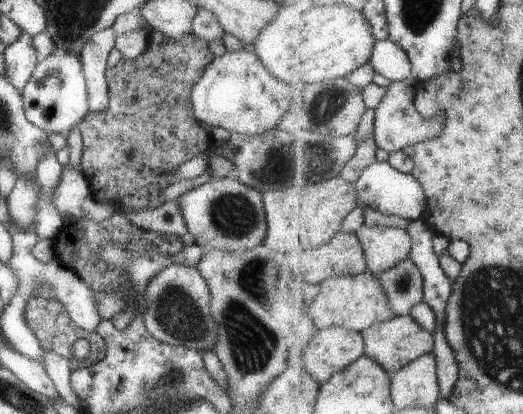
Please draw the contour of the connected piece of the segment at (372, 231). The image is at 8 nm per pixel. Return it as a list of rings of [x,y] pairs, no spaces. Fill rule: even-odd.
[[[362,226],[356,233],[367,254],[367,265],[375,275],[397,267],[411,254],[412,237],[398,227]]]

